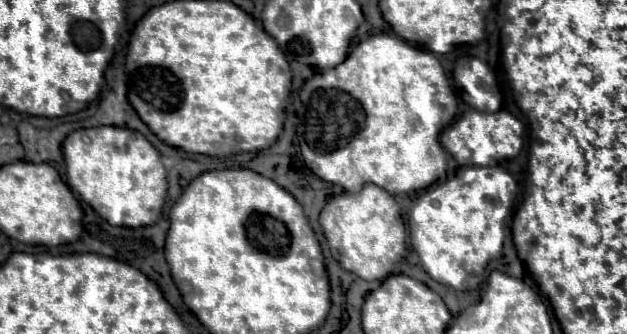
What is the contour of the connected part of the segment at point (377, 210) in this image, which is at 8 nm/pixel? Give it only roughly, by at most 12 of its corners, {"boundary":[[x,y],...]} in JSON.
{"boundary":[[337,194],[319,224],[333,258],[383,280],[405,252],[395,198]]}

